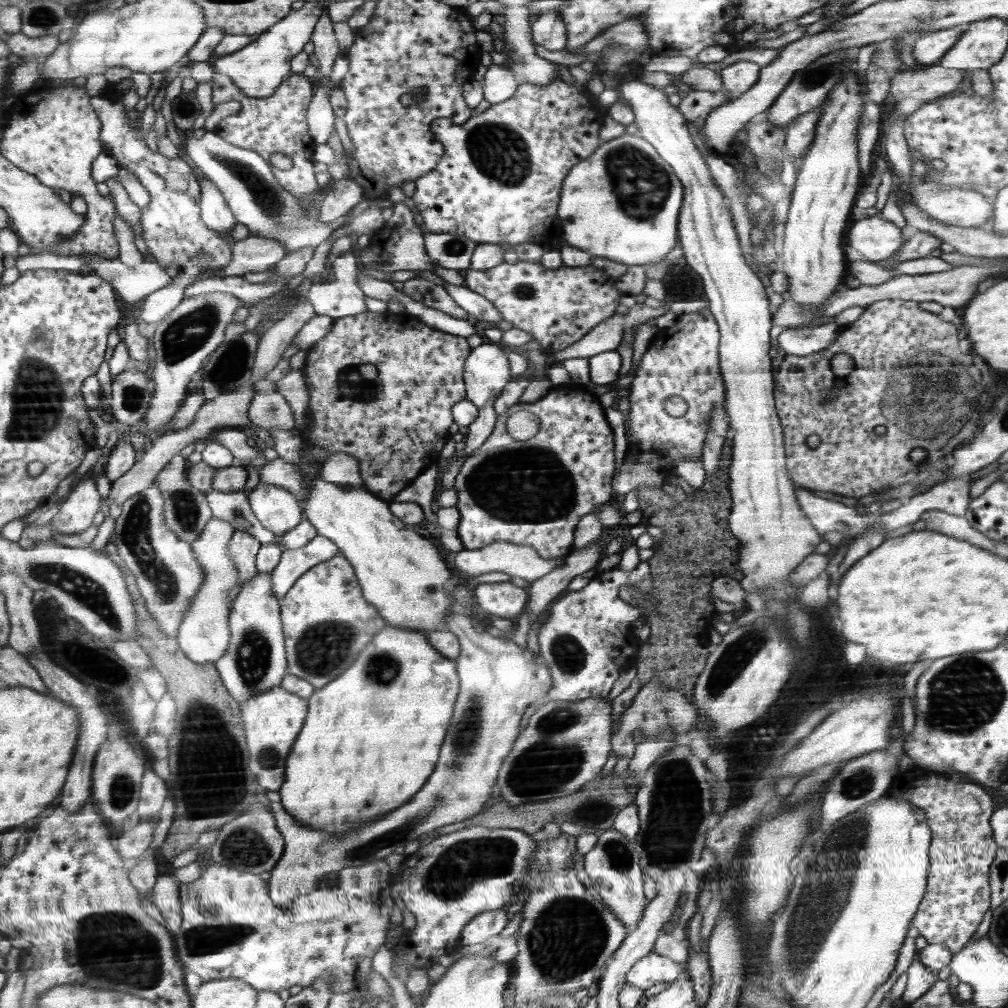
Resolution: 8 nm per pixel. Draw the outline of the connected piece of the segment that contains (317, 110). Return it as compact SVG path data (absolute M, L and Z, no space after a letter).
M318 86L318 91L314 94L314 98L306 110L308 134L316 144L325 146L330 136L336 133L334 118L329 98L324 94L324 88Z

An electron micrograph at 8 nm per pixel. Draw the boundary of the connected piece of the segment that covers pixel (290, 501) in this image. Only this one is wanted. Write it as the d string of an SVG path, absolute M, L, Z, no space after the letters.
M260 482L247 497L256 518L276 535L286 534L304 519L298 497L283 487Z

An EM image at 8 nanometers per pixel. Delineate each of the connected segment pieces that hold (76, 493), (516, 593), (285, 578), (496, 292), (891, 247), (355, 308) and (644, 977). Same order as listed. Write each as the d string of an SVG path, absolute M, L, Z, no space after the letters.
M91 474L82 480L76 482L69 492L68 496L62 500L62 508L58 516L53 520L54 530L63 533L79 533L88 530L94 525L96 514L102 510L102 494L100 494L100 486L98 482L91 479Z
M510 582L480 584L478 588L472 588L472 593L478 606L496 617L516 616L528 602L528 594Z
M318 534L302 548L282 552L278 565L270 574L272 591L276 598L284 598L308 570L338 554L339 547L329 538Z
M502 261L498 266L486 270L470 270L463 278L463 284L485 296L500 311L502 318L512 323L514 328L519 328L532 335L536 342L540 343L540 351L546 356L552 357L568 346L575 344L583 336L589 333L589 330L599 326L601 322L614 317L617 312L616 306L621 304L620 292L614 288L614 277L599 271L594 265L580 267L568 267L563 264L557 269L546 268L540 262L516 261L509 263Z
M879 214L870 218L855 219L850 224L848 234L846 235L847 248L860 252L866 260L874 263L874 260L884 260L894 256L900 247L904 244L900 228L894 226L888 220L882 220Z
M350 251L339 254L331 263L335 281L318 278L313 281L307 298L316 315L328 315L336 320L364 312L366 296L357 283L359 260Z
M654 950L636 962L626 976L626 984L646 990L658 983L670 983L685 973L685 965L668 956L660 956Z

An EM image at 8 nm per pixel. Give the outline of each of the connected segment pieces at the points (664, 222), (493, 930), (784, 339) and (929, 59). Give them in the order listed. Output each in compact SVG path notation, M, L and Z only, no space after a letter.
M628 133L614 138L567 175L568 182L563 182L564 202L560 202L562 225L559 234L569 246L627 265L647 265L664 260L679 241L679 226L676 224L679 224L683 208L685 187L646 139Z
M504 906L498 910L486 910L477 914L462 929L459 949L462 946L466 950L472 944L482 943L500 934L508 922L507 907Z
M835 322L817 327L784 330L776 339L777 348L785 355L808 356L834 343L841 333L841 325Z
M958 25L920 34L913 43L913 57L917 66L928 67L938 64L966 30L966 26Z

